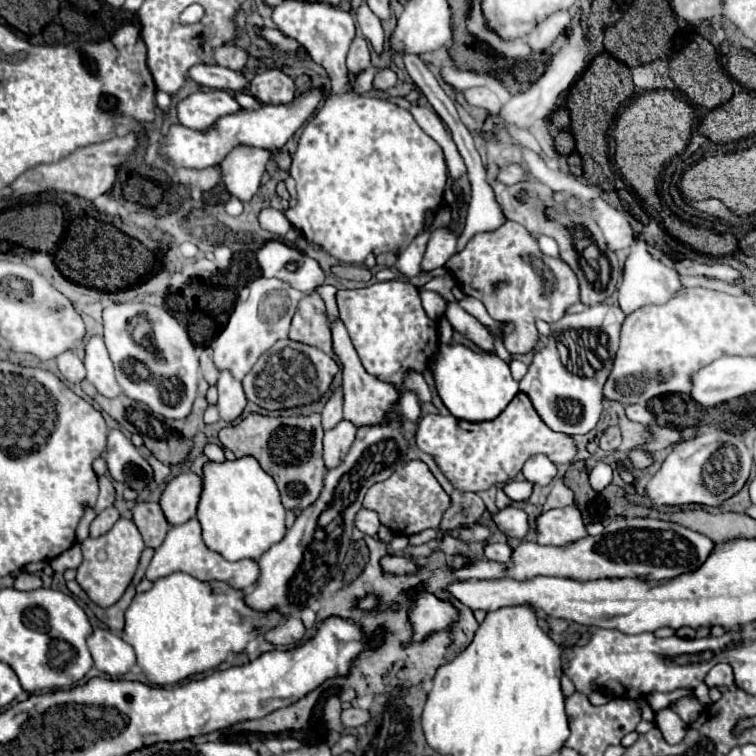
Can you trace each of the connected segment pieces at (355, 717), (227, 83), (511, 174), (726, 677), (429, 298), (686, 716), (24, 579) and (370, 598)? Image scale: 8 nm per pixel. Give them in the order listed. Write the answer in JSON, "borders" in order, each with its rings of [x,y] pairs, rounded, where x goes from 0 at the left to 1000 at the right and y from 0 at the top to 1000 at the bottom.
{"borders":[[[[462,935],[462,938],[456,938],[454,946],[451,946],[454,959],[462,962],[462,964],[467,964],[467,962],[478,962],[478,959],[488,956],[488,951],[491,951],[488,940],[483,940],[483,938],[472,938],[472,935]]],[[[258,86],[253,89],[250,102],[258,104],[269,115],[295,118],[295,120],[308,120],[308,123],[316,123],[329,112],[327,102],[319,94],[308,94],[292,86]]],[[[673,218],[673,221],[660,226],[660,239],[668,242],[668,245],[679,245],[679,242],[684,242],[689,237],[692,237],[692,224],[684,221],[684,218]]],[[[959,877],[946,880],[946,882],[935,890],[933,903],[935,903],[938,911],[940,911],[940,909],[967,909],[967,906],[970,906],[970,888],[967,888],[967,882],[959,880]]],[[[557,385],[557,398],[560,398],[562,414],[565,414],[573,425],[578,425],[581,419],[589,417],[591,396],[583,393],[581,388],[575,388],[575,385]]],[[[903,922],[903,925],[896,925],[893,930],[888,930],[888,938],[906,954],[906,956],[914,956],[925,948],[927,943],[927,933],[919,922]]],[[[25,758],[17,771],[17,776],[28,779],[28,782],[44,782],[44,779],[52,779],[54,774],[57,774],[57,769],[49,758]]],[[[485,784],[483,790],[472,792],[472,803],[480,808],[499,808],[501,803],[501,787],[499,784]]]]}

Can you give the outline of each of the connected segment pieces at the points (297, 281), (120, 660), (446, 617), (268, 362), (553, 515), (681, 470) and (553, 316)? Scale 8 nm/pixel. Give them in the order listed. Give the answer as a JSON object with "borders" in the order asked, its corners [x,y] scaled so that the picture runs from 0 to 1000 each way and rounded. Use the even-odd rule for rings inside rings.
{"borders":[[[[353,319],[340,332],[340,345],[351,366],[369,366],[382,372],[401,388],[414,385],[430,372],[430,361],[417,343],[372,319]]],[[[123,832],[123,837],[115,843],[115,856],[126,882],[147,896],[163,893],[179,880],[176,858],[144,832]]],[[[552,782],[541,792],[549,795],[549,800],[544,803],[541,819],[549,832],[552,848],[562,845],[573,835],[583,835],[583,832],[594,829],[604,819],[604,806],[599,806],[597,798],[583,795],[573,787],[562,787],[562,784]]],[[[385,448],[366,451],[353,467],[343,472],[335,488],[321,501],[321,515],[329,530],[351,541],[382,541],[393,536],[409,536],[419,530],[438,509],[448,483],[443,475],[422,464],[419,459],[401,456]]],[[[761,668],[718,676],[708,692],[710,692],[708,702],[713,721],[745,724],[776,708],[769,687],[769,676]]],[[[943,567],[896,586],[856,639],[853,652],[866,668],[948,668],[985,642],[993,628],[993,618],[996,604],[985,586],[975,583],[972,575],[964,575],[956,567]]],[[[673,290],[655,306],[626,311],[615,329],[589,348],[589,356],[602,364],[615,390],[639,398],[655,425],[681,427],[681,438],[668,448],[668,459],[679,470],[700,467],[710,456],[710,422],[724,427],[739,425],[747,411],[766,398],[766,372],[758,356],[739,340],[718,337],[710,316],[705,316],[692,298]],[[655,372],[668,372],[671,382],[652,382]]]]}

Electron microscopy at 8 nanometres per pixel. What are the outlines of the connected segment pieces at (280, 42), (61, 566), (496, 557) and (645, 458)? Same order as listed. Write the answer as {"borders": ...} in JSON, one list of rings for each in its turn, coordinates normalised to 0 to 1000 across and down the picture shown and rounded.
{"borders":[[[[345,38],[343,46],[345,46],[348,52],[353,52],[361,62],[366,62],[366,65],[372,65],[372,67],[377,67],[377,70],[390,70],[390,73],[396,73],[396,70],[393,70],[396,57],[388,54],[388,52],[382,52],[382,49],[377,49],[372,41],[366,41],[366,38]]],[[[104,718],[94,721],[89,729],[75,734],[73,739],[67,739],[65,747],[70,750],[70,755],[78,755],[78,758],[83,758],[89,753],[102,753],[107,747],[107,724],[104,724]]],[[[644,718],[639,729],[642,729],[642,737],[649,742],[668,745],[676,737],[676,724],[671,718]]],[[[837,594],[829,607],[832,607],[832,612],[835,612],[837,618],[845,618],[845,620],[853,620],[853,618],[861,618],[861,615],[864,615],[864,607],[858,604],[858,599],[845,597],[845,594]]]]}

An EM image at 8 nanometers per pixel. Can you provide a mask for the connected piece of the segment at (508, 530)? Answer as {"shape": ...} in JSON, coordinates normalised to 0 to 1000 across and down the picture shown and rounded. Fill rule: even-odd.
{"shape":[[[684,671],[663,673],[660,679],[652,681],[652,689],[660,697],[660,702],[665,702],[673,710],[684,710],[684,713],[692,713],[697,705],[697,697],[700,697],[697,681]]]}

